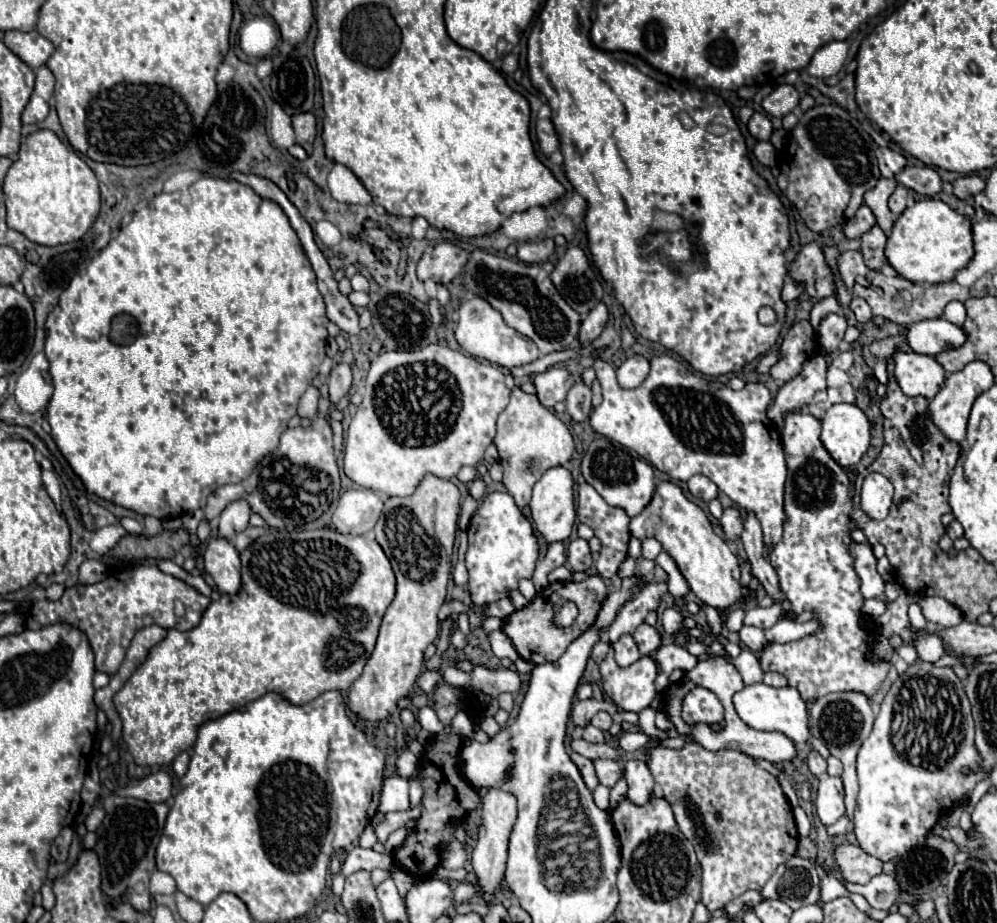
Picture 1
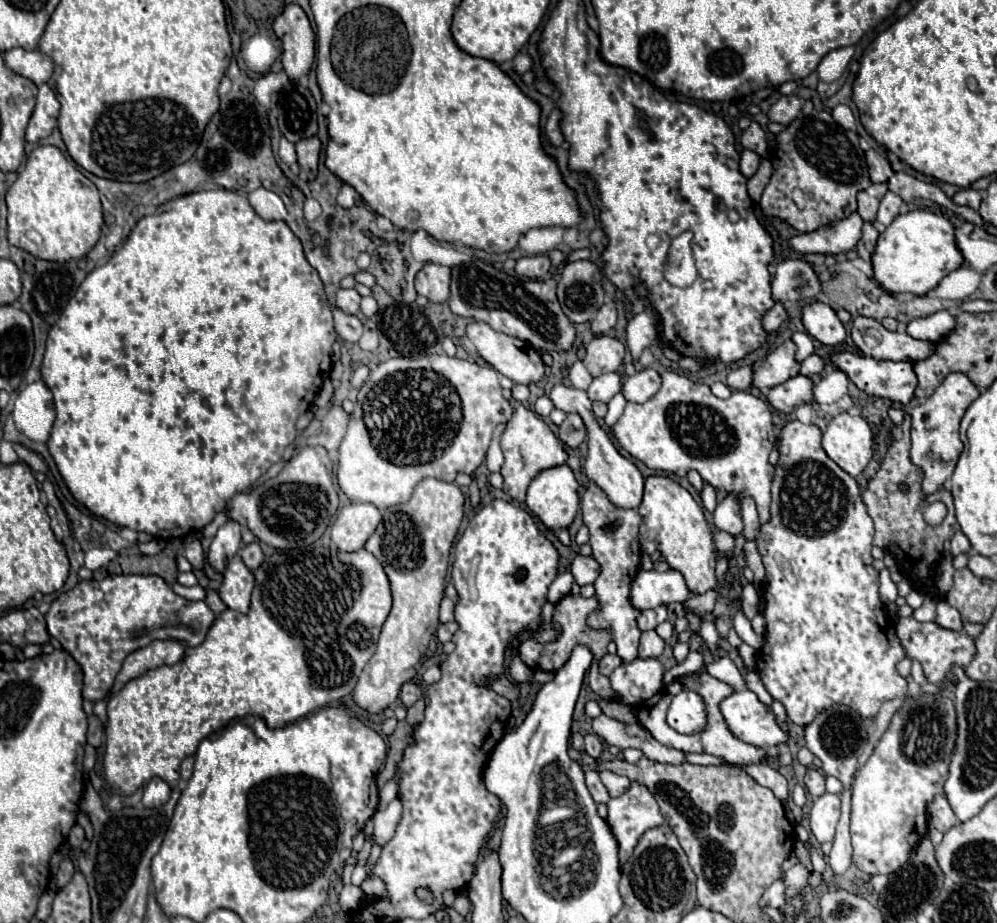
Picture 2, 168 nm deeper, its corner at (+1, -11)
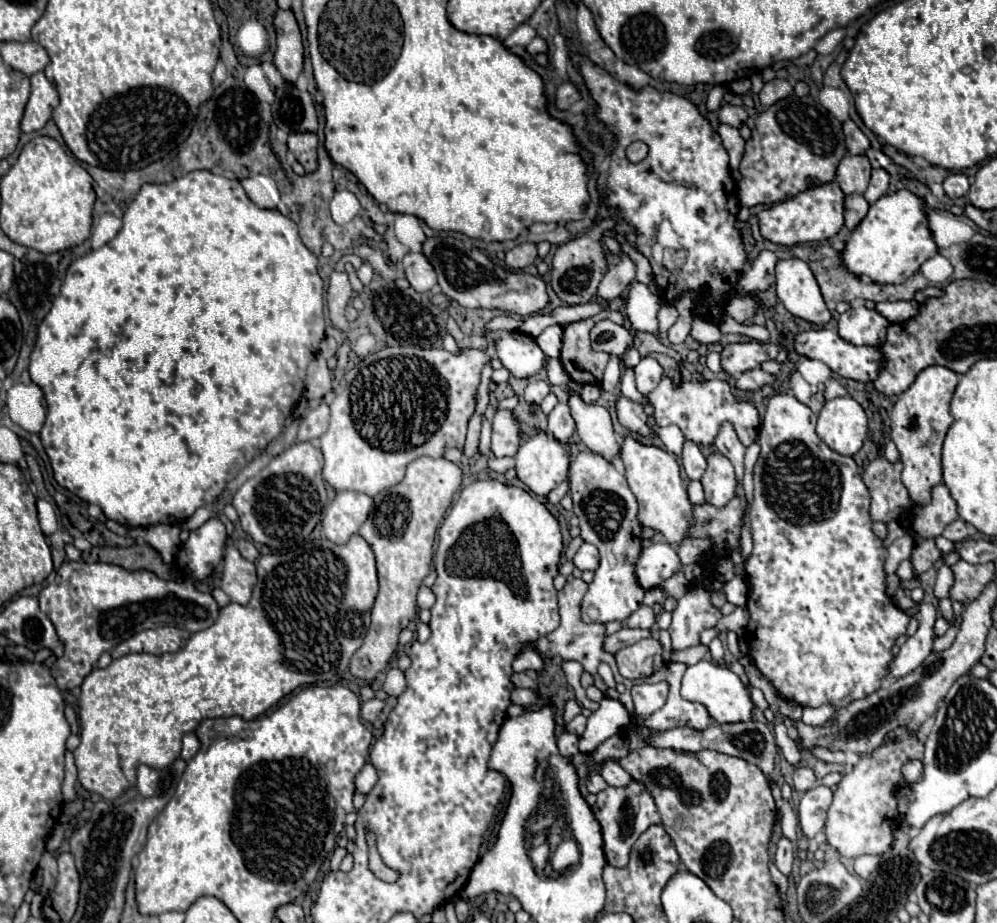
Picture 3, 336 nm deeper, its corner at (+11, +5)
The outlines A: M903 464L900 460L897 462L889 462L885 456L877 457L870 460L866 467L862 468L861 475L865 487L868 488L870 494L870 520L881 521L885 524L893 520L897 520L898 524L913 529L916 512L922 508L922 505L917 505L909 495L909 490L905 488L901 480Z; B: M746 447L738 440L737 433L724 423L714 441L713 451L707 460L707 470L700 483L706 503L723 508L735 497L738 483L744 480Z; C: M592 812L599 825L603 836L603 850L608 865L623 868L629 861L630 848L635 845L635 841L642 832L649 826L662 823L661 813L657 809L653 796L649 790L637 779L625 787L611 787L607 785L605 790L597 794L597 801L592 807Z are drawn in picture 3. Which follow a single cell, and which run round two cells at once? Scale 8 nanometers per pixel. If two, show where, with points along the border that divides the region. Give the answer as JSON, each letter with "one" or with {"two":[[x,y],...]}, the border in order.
{"A":"one","B":{"two":[[713,450],[718,451],[731,464],[735,479],[738,482]]},"C":"one"}

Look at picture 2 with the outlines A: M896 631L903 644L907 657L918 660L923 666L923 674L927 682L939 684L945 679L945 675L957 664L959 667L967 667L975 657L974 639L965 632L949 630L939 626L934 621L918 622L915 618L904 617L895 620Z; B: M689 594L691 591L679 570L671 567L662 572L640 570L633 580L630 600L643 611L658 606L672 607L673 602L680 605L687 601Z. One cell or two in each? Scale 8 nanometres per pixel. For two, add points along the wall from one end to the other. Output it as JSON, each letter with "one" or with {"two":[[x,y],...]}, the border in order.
{"A":"one","B":"one"}

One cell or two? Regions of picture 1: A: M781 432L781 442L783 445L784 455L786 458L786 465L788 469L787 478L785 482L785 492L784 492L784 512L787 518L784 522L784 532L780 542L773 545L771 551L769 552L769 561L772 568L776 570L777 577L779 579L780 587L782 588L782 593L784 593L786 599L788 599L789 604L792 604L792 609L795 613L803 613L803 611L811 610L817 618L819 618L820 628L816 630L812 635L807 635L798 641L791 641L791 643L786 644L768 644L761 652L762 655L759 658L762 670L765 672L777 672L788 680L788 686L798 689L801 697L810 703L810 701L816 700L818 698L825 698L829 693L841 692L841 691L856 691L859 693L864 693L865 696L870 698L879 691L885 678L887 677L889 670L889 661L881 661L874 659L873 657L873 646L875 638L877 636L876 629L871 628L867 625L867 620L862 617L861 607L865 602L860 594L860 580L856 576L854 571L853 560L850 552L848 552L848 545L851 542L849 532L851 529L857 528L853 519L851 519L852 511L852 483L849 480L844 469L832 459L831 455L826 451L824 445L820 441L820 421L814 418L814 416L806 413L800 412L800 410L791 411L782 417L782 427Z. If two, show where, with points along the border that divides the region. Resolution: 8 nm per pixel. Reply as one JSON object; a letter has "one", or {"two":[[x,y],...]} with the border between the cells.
{"A":"one"}

